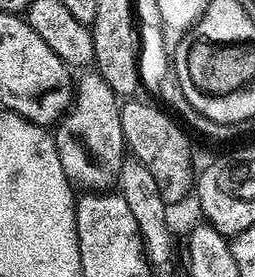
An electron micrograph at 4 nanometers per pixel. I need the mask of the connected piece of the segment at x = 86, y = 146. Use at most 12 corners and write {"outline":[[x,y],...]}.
{"outline":[[81,71],[54,128],[68,183],[103,192],[126,159],[121,97]]}

